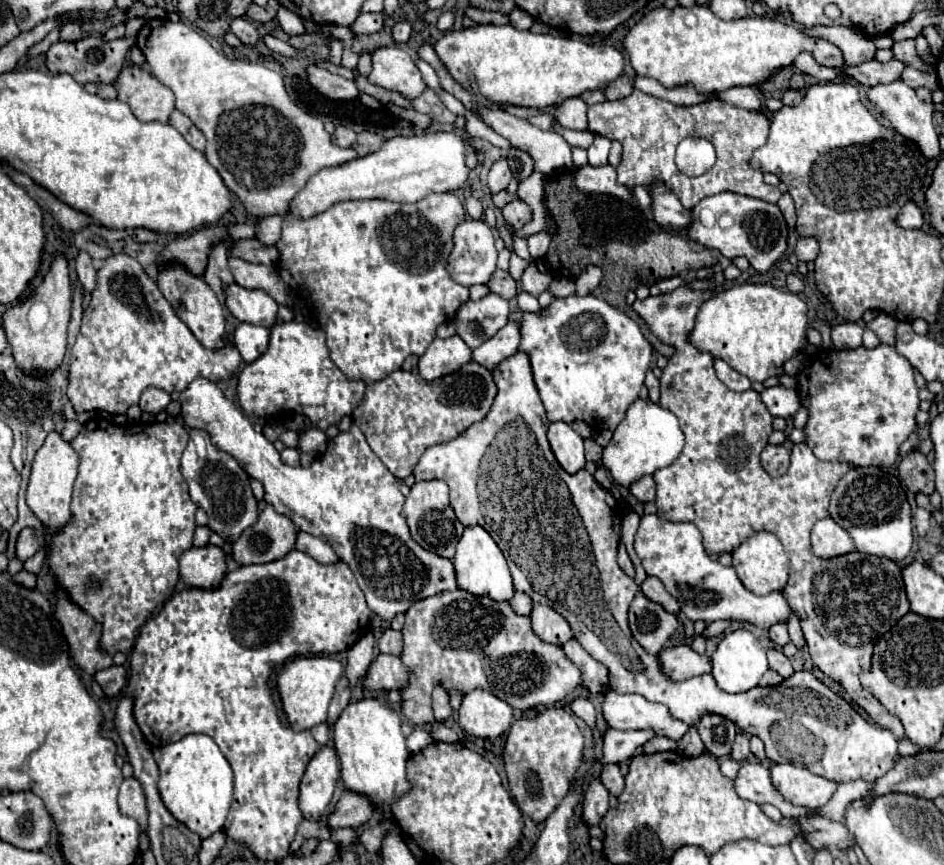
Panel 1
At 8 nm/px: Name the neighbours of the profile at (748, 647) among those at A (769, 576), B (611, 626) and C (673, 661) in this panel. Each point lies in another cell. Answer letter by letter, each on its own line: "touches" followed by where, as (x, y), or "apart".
A: apart
B: touches (729, 692)
C: touches (711, 665)

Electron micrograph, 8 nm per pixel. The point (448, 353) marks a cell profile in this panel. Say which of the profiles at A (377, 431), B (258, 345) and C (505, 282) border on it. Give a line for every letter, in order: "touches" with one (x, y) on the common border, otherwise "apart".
A: touches (444, 375)
B: apart
C: apart

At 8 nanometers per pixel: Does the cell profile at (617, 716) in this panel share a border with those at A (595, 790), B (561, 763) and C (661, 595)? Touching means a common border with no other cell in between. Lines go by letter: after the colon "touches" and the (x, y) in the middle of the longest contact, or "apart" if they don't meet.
A: apart
B: apart
C: apart

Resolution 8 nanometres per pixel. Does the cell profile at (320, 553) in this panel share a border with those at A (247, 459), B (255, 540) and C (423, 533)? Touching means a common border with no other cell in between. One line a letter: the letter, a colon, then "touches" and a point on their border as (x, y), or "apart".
A: touches (322, 540)
B: touches (295, 538)
C: apart

